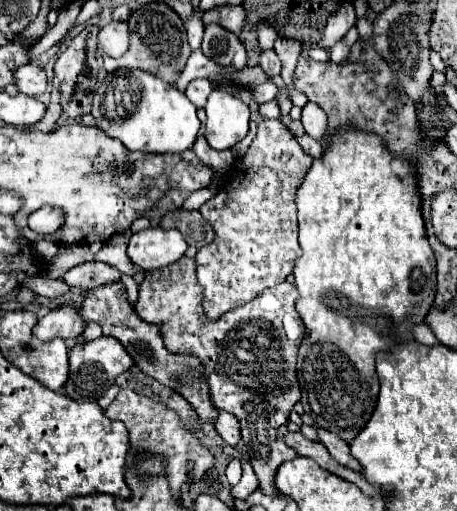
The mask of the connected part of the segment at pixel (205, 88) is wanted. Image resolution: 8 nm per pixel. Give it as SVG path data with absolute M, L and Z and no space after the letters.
M194 79L194 81L190 81L188 87L186 87L188 99L190 99L198 109L204 107L204 103L206 103L206 99L208 99L208 91L212 91L212 83L210 83L208 79Z

